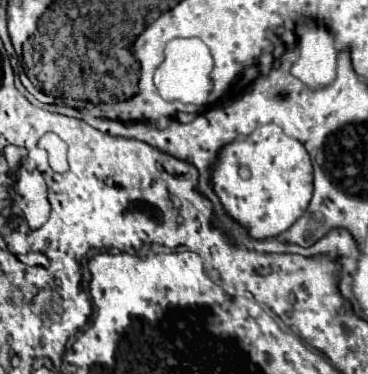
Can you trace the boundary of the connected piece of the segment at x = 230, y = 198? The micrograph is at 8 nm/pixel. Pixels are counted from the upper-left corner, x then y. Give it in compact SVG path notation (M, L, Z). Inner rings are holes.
M276 126L276 134L250 134L250 136L246 136L244 146L228 146L228 154L218 154L218 158L216 158L214 164L212 164L212 188L214 188L216 196L220 198L224 212L226 212L232 220L236 220L244 230L248 230L248 236L250 236L250 238L254 238L254 240L276 238L276 236L280 236L282 232L286 232L286 230L288 230L298 218L302 218L304 212L308 210L308 204L310 204L310 198L312 198L312 190L314 190L314 186L312 186L312 164L310 164L310 156L308 156L306 148L304 148L298 140L286 136L286 134L282 132L282 128L278 128L278 126Z

